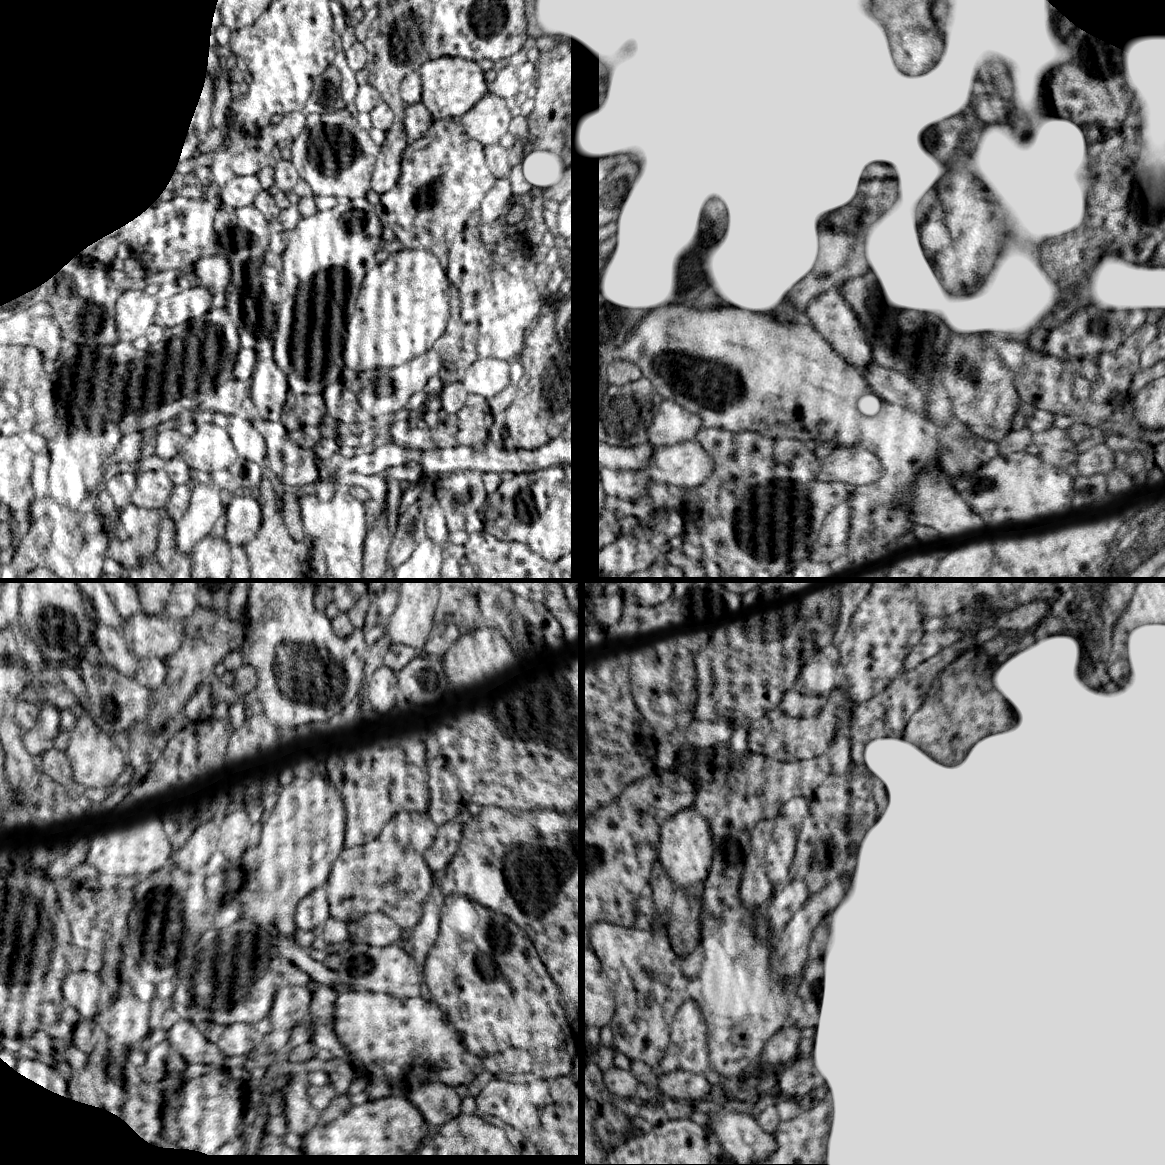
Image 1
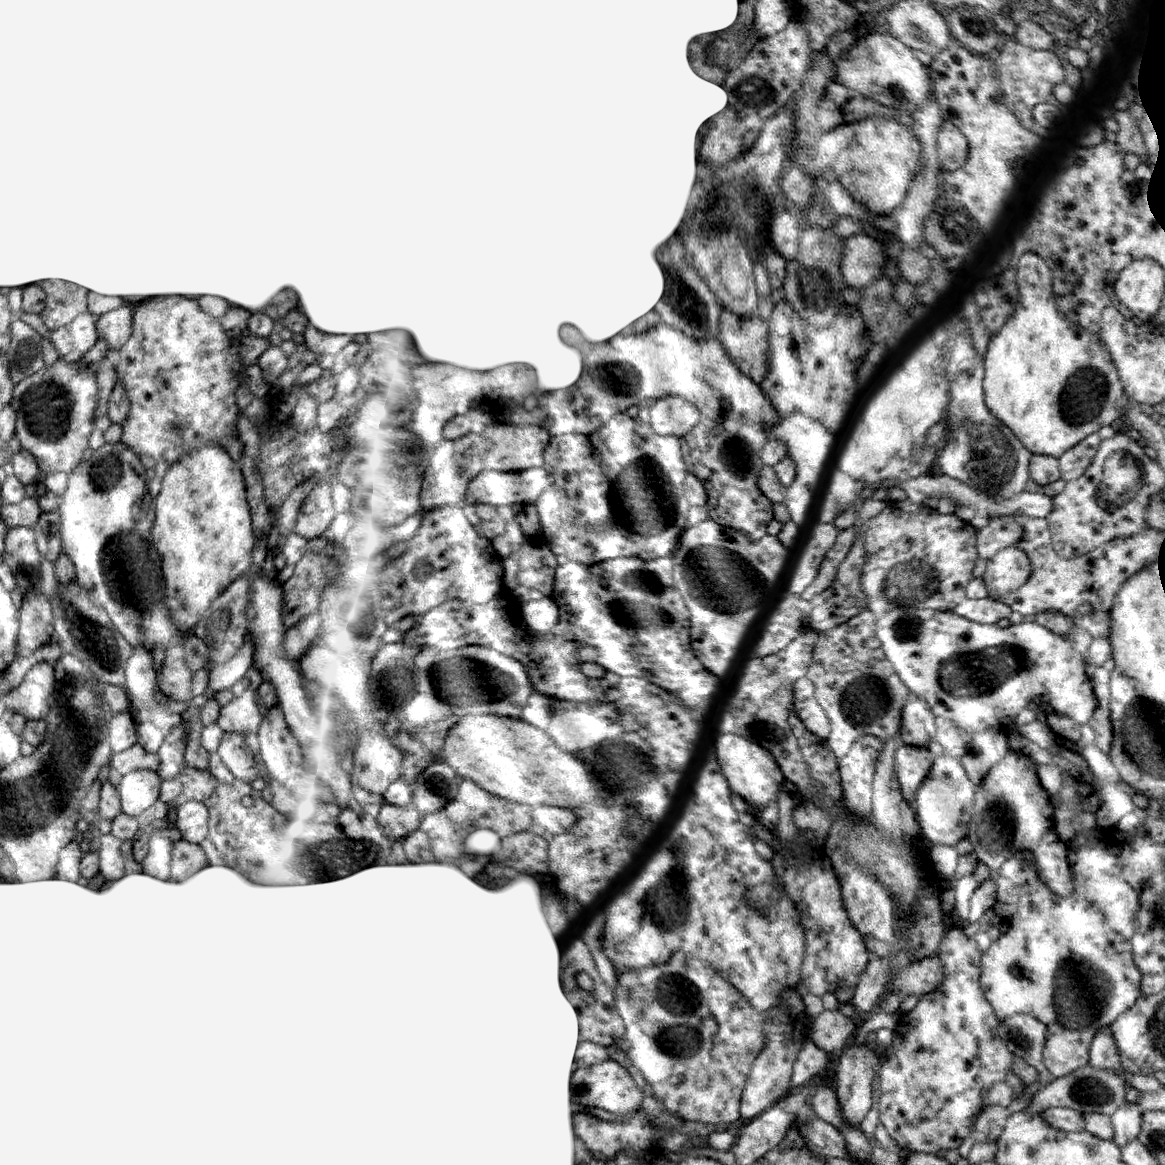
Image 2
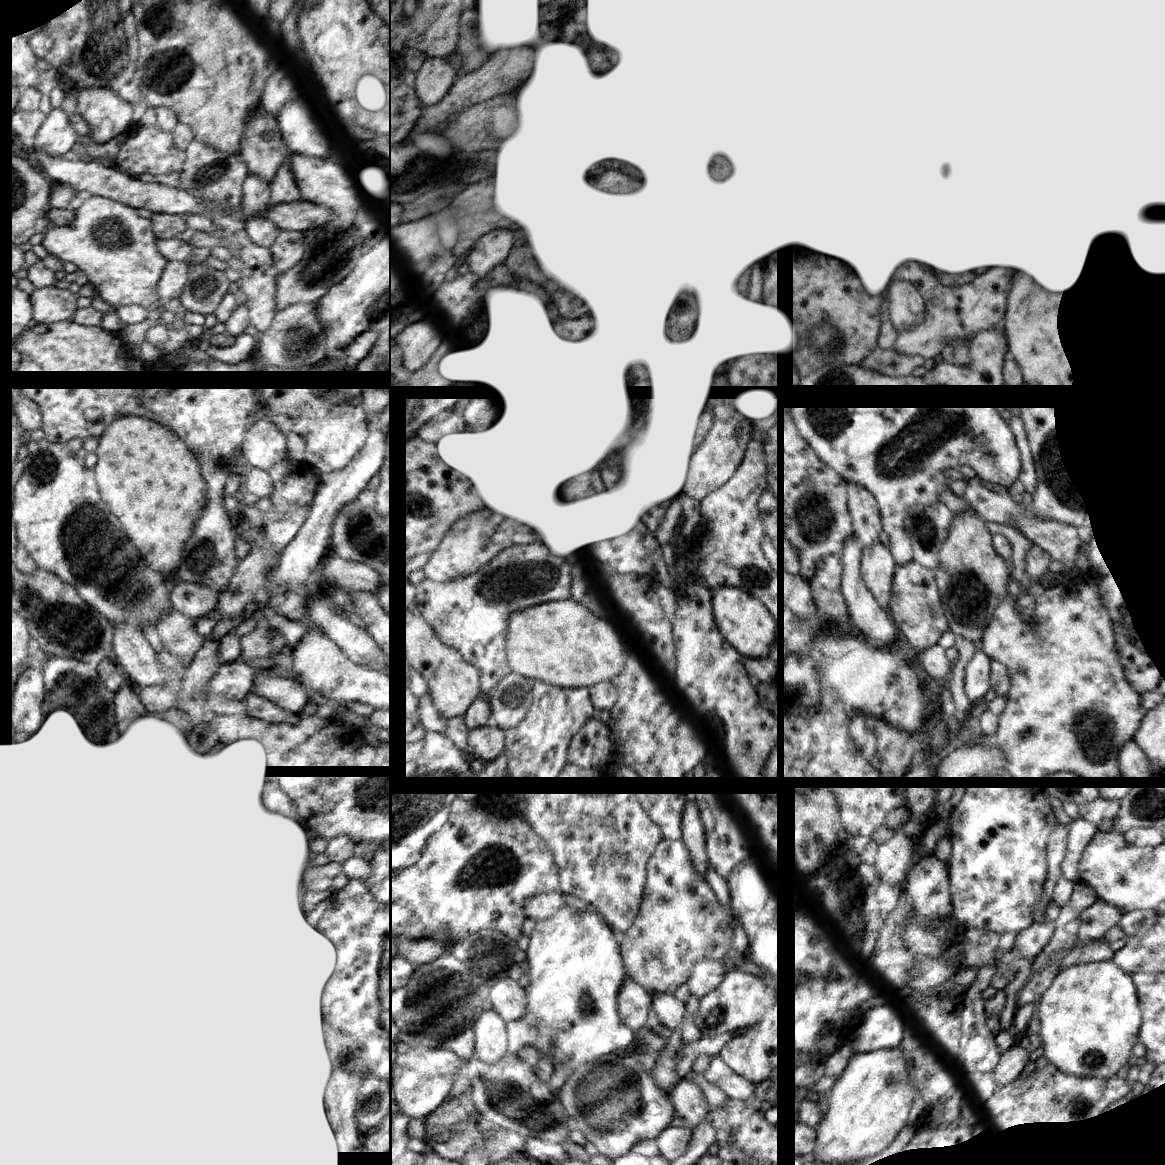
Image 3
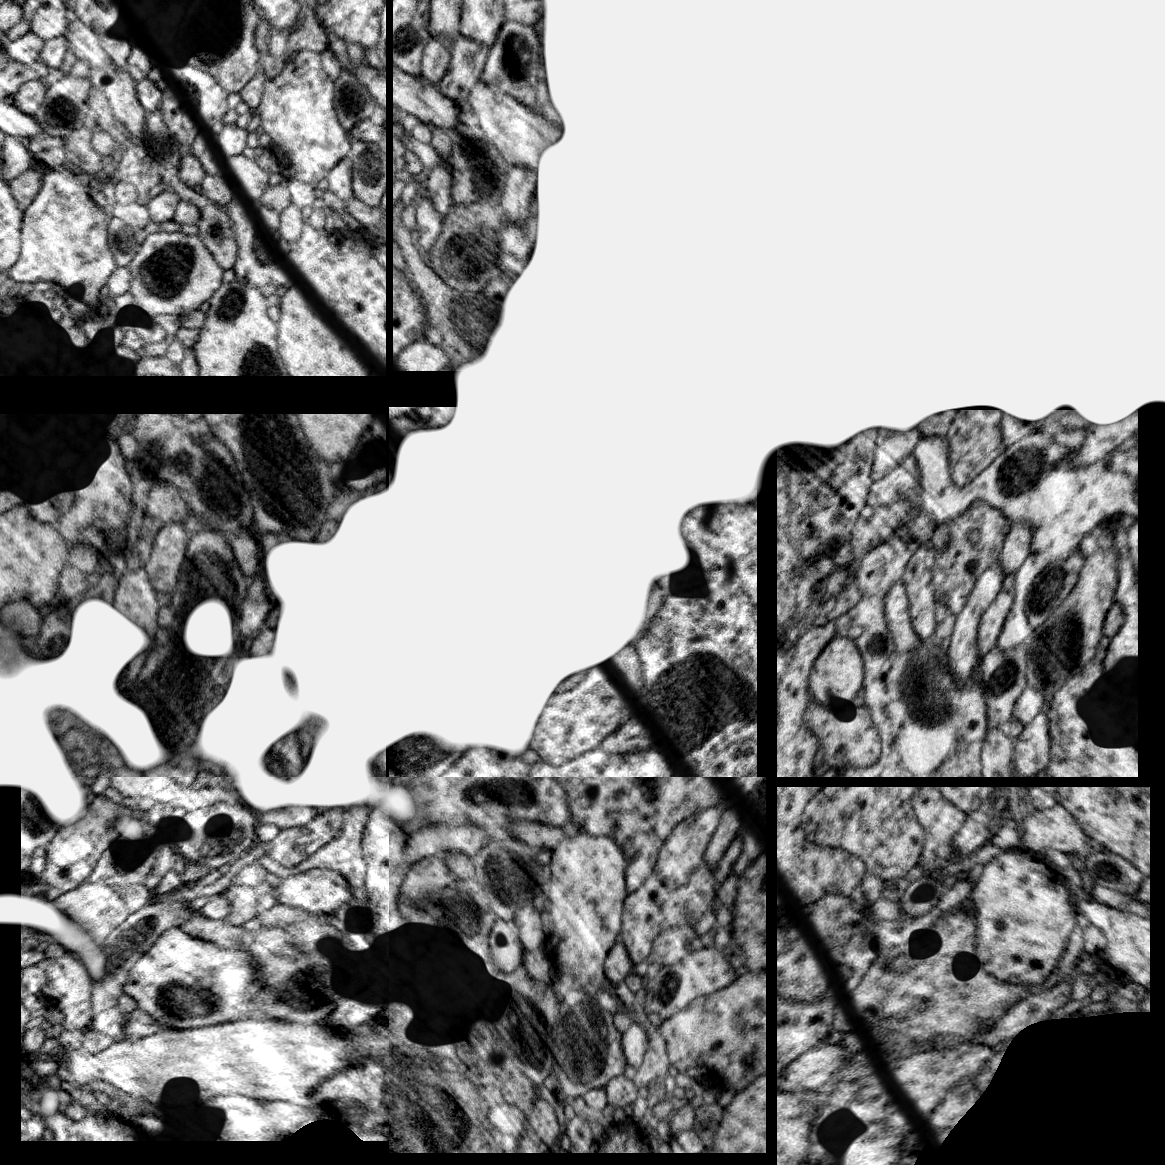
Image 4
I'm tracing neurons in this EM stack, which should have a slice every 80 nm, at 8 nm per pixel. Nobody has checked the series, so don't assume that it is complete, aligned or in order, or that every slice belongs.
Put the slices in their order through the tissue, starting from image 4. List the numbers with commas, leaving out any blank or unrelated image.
4, 1, 3, 2

